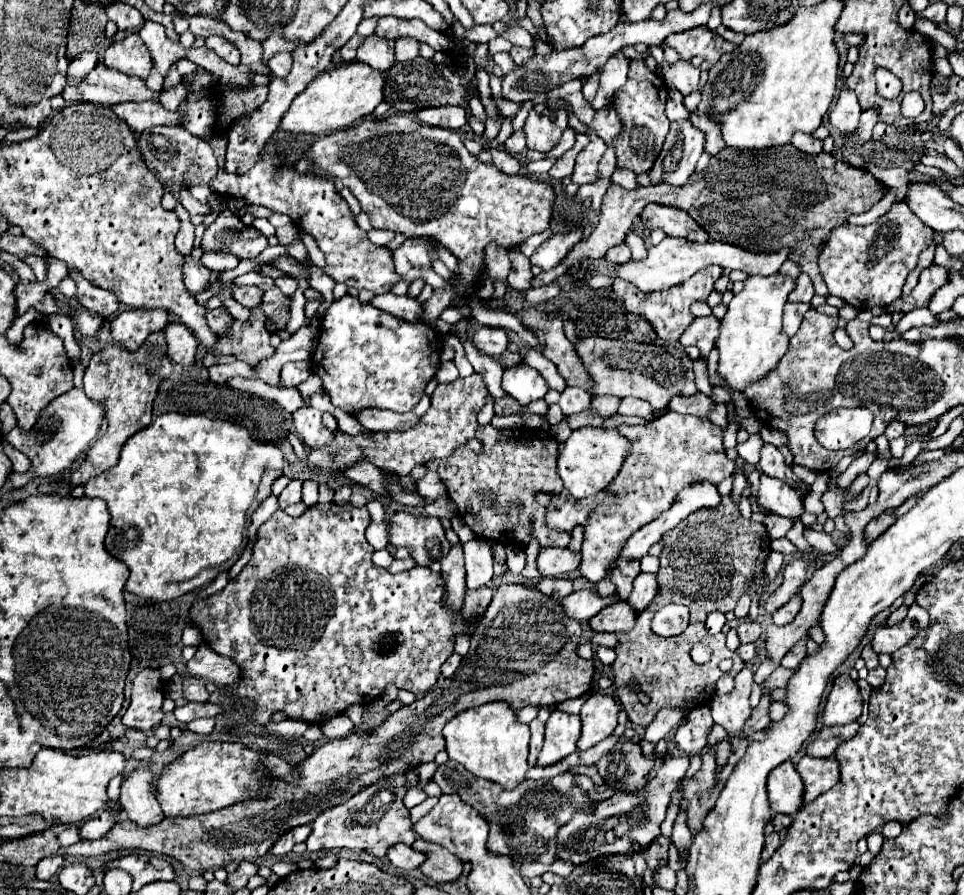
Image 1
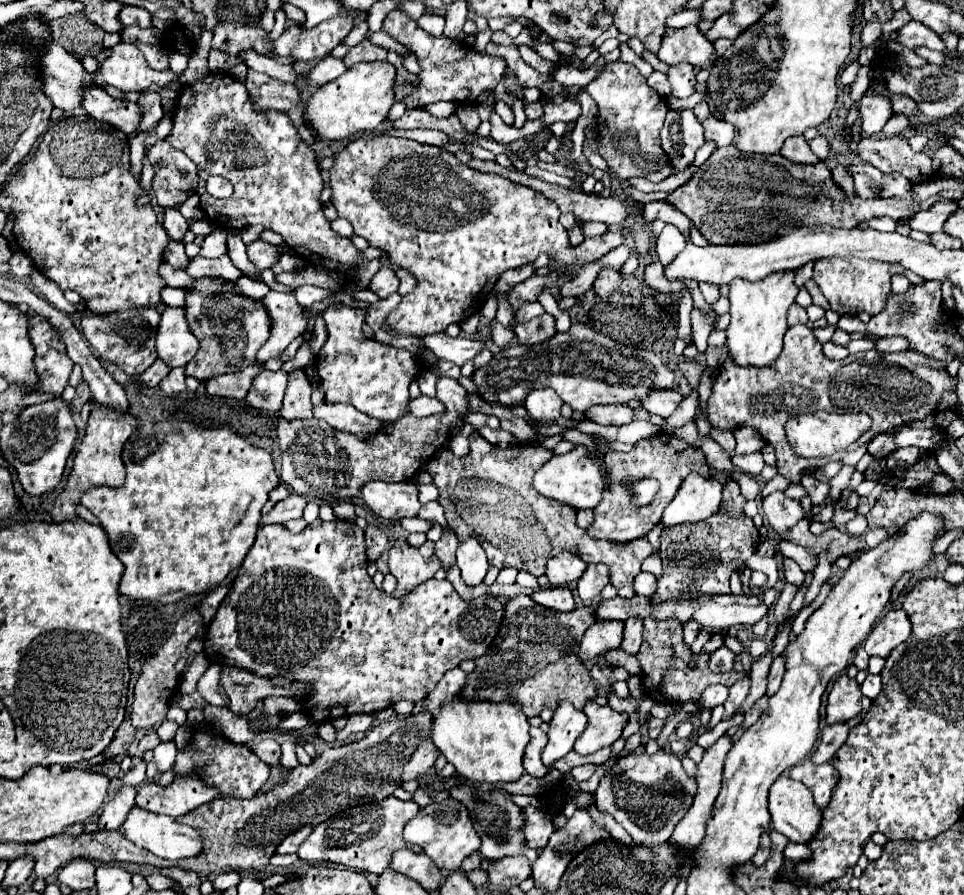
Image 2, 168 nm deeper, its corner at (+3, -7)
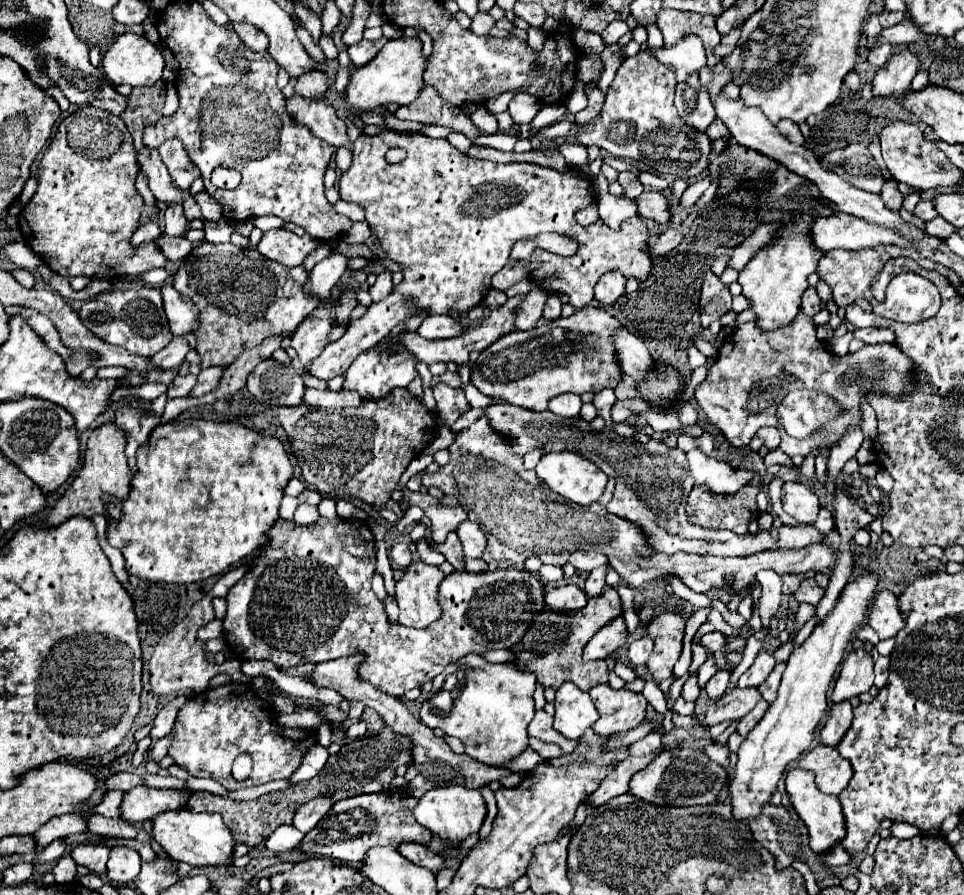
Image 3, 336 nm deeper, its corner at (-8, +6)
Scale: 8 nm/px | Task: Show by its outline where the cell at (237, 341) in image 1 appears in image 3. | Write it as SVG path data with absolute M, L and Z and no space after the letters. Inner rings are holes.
M232 243L196 247L174 275L174 287L200 309L200 331L196 331L200 367L226 367L266 337L294 331L316 307L316 299L302 293L304 279L308 273L302 267L284 267L264 259L256 249L240 249Z

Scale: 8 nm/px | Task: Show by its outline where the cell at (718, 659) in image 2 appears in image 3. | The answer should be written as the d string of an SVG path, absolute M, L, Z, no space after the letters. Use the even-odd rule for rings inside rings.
M718 631L704 635L704 637L700 639L700 643L702 643L702 647L712 649L714 653L726 651L726 635L722 635L722 633L718 633Z

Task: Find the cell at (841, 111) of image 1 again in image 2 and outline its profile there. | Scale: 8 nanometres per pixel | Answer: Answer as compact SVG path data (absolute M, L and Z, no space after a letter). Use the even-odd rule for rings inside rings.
M903 136L861 138L859 156L885 174L903 174L911 184L929 180L929 154L913 152Z

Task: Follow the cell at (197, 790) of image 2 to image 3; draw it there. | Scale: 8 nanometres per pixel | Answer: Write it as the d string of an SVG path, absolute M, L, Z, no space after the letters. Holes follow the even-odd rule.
M144 785L134 787L124 793L122 815L126 821L146 821L162 811L178 809L188 797L188 789L152 789Z

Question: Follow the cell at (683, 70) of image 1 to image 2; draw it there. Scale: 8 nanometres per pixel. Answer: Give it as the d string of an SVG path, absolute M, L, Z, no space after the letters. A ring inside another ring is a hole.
M675 64L669 66L667 70L667 78L671 84L671 94L675 98L687 98L693 94L693 86L695 86L695 72L691 64Z

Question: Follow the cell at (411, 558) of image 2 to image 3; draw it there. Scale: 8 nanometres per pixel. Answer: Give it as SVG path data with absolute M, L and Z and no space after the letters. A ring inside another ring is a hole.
M422 559L412 561L404 577L396 581L396 601L400 607L400 623L406 627L424 629L440 617L436 603L438 585L444 573L436 565L426 565Z

